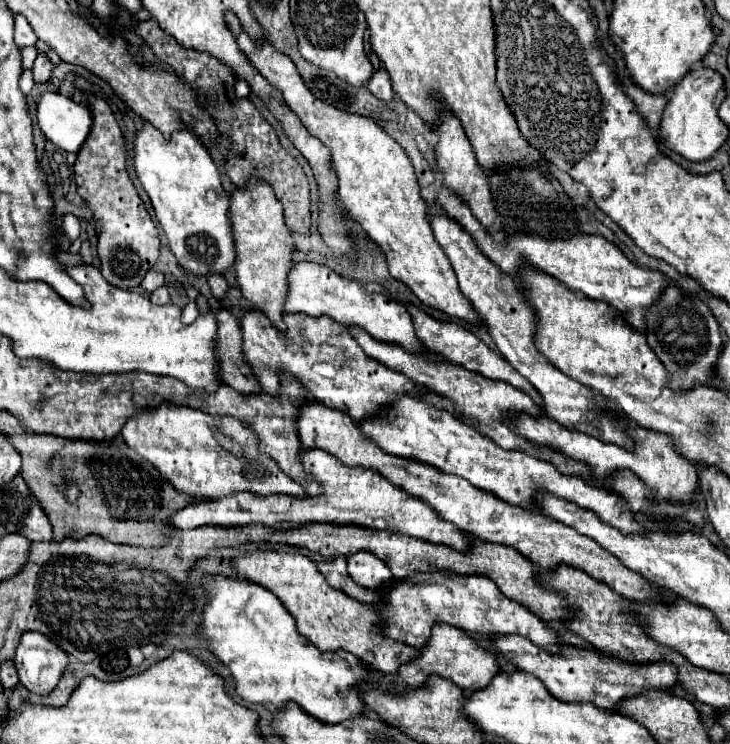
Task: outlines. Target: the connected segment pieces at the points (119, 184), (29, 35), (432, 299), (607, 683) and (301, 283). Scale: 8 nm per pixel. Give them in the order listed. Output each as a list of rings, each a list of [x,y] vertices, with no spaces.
[[[88,95],[88,105],[94,123],[74,163],[76,187],[78,195],[88,203],[98,223],[98,255],[102,261],[100,271],[104,279],[116,287],[132,289],[142,283],[146,271],[156,263],[160,235],[126,171],[124,137],[114,119],[114,113],[106,101],[94,95]]]
[[[16,15],[14,21],[16,21],[16,31],[14,31],[16,45],[18,45],[20,49],[22,49],[22,47],[28,47],[28,45],[36,45],[38,37],[36,37],[36,33],[32,31],[32,27],[28,25],[28,21],[26,21],[22,15]]]
[[[226,13],[226,21],[230,29],[238,33],[238,45],[250,63],[258,69],[258,73],[282,91],[286,105],[294,109],[306,129],[310,129],[310,133],[332,151],[332,163],[338,173],[338,197],[344,203],[348,215],[382,249],[390,275],[410,287],[424,305],[450,317],[458,317],[470,325],[482,325],[472,303],[462,295],[448,257],[444,255],[440,243],[434,239],[428,219],[428,205],[420,195],[420,185],[412,173],[414,169],[406,157],[406,151],[370,117],[346,113],[316,99],[304,85],[294,63],[270,41],[256,47],[244,33],[234,13]]]
[[[510,635],[510,637],[494,637],[496,649],[510,659],[520,671],[532,673],[540,677],[540,681],[548,687],[548,691],[562,701],[576,701],[576,703],[594,703],[600,709],[616,711],[618,703],[626,697],[634,697],[638,693],[650,691],[650,689],[662,689],[670,691],[678,683],[678,669],[674,665],[660,661],[660,663],[648,663],[648,665],[628,665],[618,659],[606,657],[598,651],[578,649],[572,645],[562,647],[562,655],[552,655],[546,649],[534,645],[526,637]]]
[[[296,263],[292,271],[288,273],[288,299],[286,299],[286,311],[288,313],[306,313],[310,317],[322,317],[328,315],[336,319],[342,325],[348,327],[360,327],[374,339],[382,343],[392,343],[408,353],[422,355],[426,361],[438,361],[438,353],[430,351],[426,345],[420,343],[414,331],[414,323],[410,317],[410,311],[406,305],[398,303],[382,285],[378,283],[358,283],[352,279],[344,279],[336,275],[326,265],[316,263]]]

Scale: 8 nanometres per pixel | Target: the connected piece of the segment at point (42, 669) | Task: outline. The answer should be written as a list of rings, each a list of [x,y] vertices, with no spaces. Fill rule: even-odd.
[[[24,633],[14,661],[20,683],[38,695],[48,695],[66,673],[68,657],[64,649],[54,641],[42,637],[42,633]]]

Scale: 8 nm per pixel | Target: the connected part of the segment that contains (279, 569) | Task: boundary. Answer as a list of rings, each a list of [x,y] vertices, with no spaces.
[[[256,550],[240,555],[231,562],[240,575],[272,591],[286,605],[286,609],[290,609],[292,617],[296,619],[298,631],[314,641],[314,645],[322,651],[334,651],[342,647],[344,651],[354,653],[364,663],[372,665],[376,671],[390,675],[396,675],[398,665],[404,665],[404,661],[418,659],[418,649],[384,637],[382,617],[378,617],[378,611],[374,611],[374,607],[364,605],[330,587],[324,575],[310,561],[310,557],[302,553],[284,555],[276,551]]]

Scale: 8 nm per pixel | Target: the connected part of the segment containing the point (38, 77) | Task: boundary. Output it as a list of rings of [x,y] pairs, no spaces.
[[[38,55],[36,61],[34,61],[34,69],[32,69],[34,81],[36,81],[36,83],[46,83],[46,81],[50,81],[52,69],[54,69],[54,65],[50,63],[50,59],[48,59],[46,55]]]

